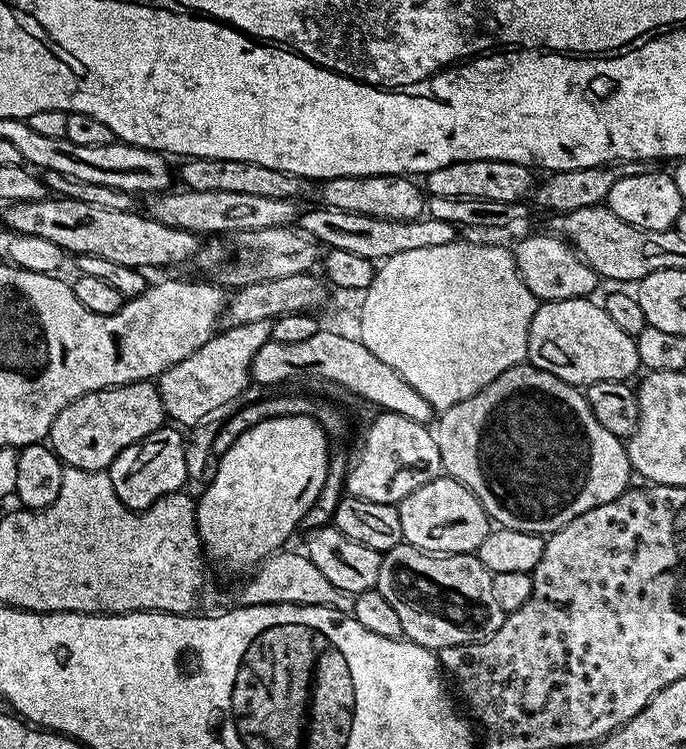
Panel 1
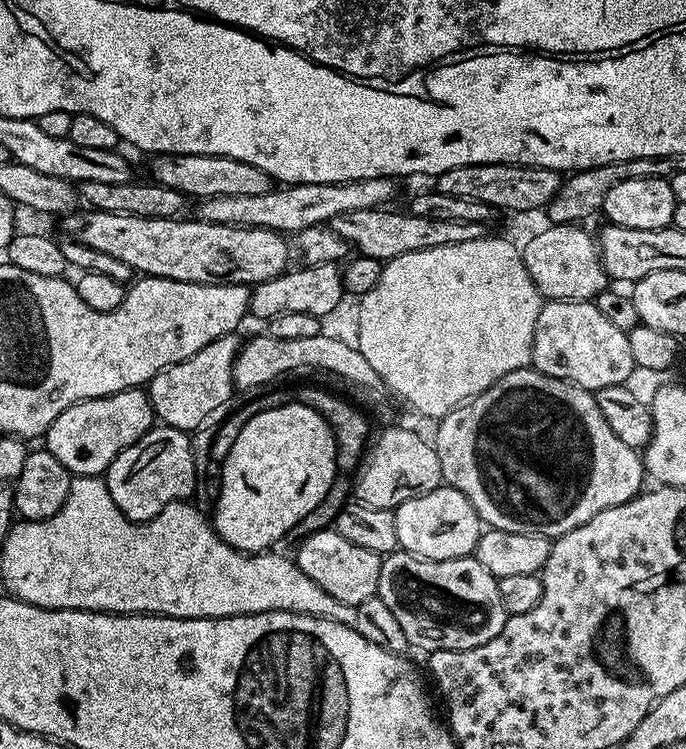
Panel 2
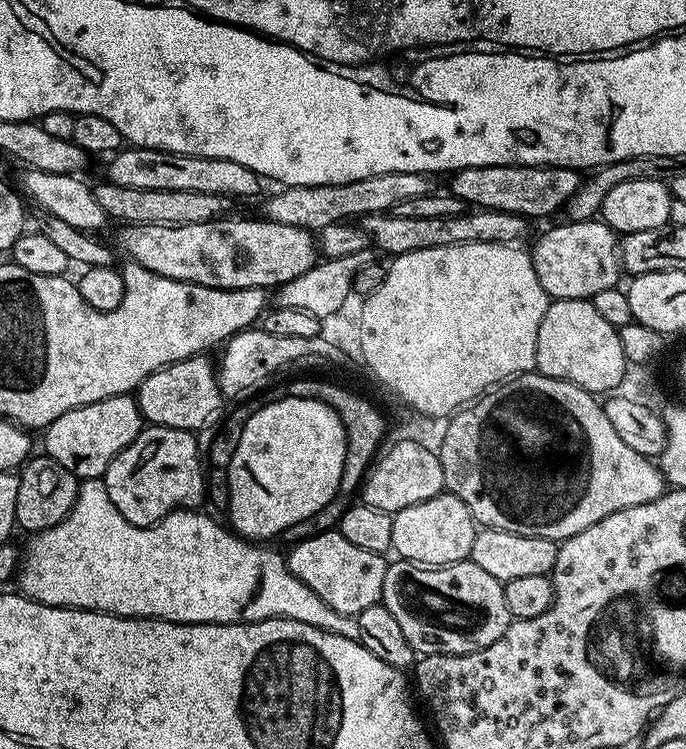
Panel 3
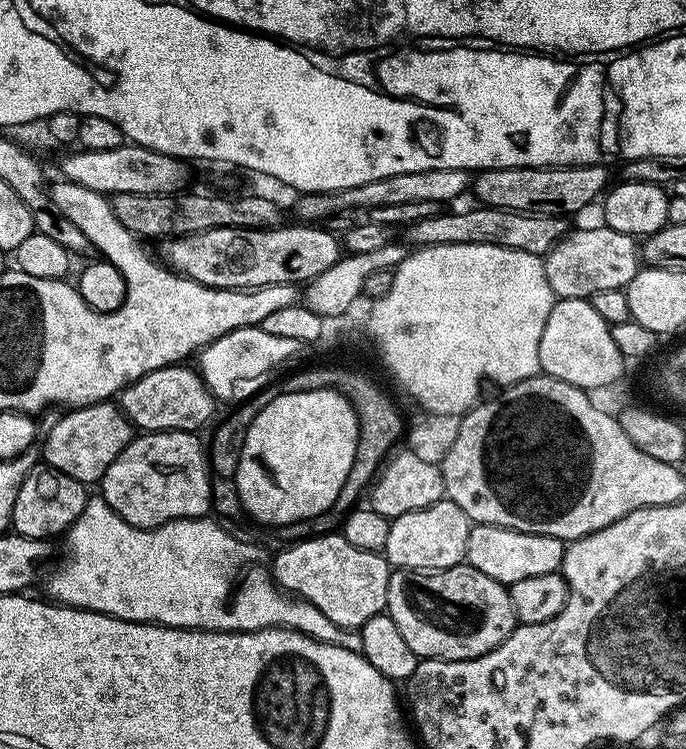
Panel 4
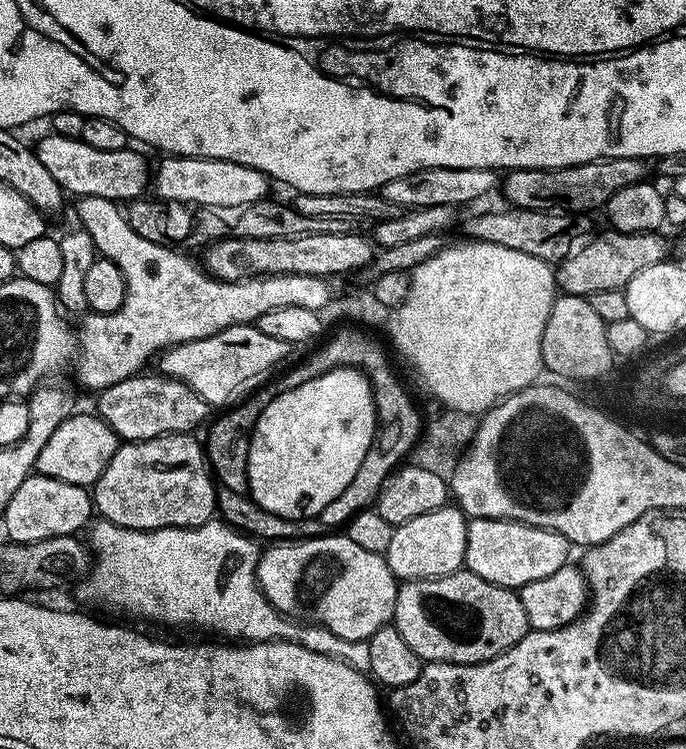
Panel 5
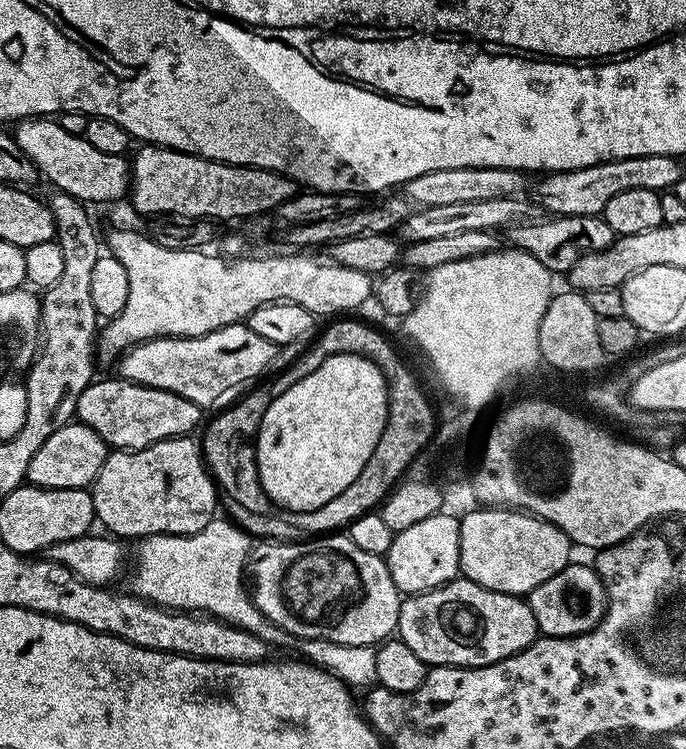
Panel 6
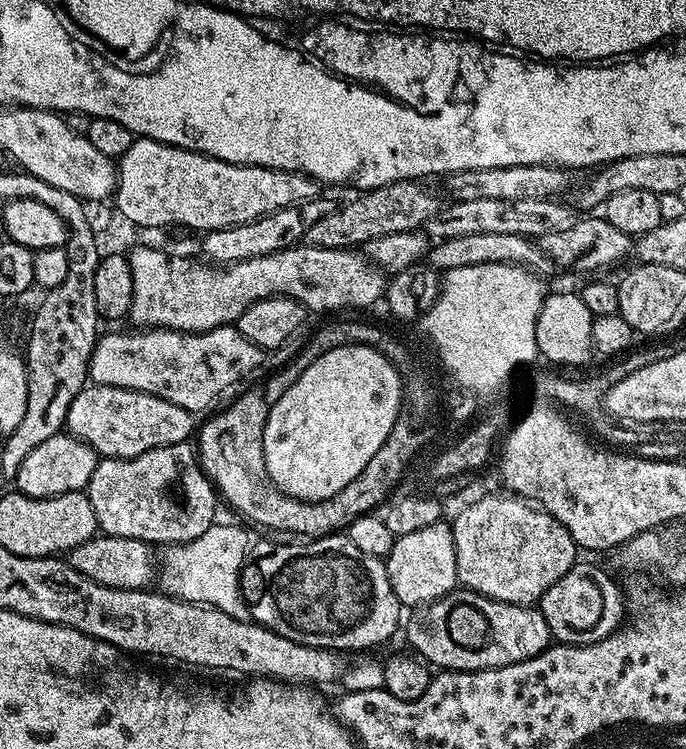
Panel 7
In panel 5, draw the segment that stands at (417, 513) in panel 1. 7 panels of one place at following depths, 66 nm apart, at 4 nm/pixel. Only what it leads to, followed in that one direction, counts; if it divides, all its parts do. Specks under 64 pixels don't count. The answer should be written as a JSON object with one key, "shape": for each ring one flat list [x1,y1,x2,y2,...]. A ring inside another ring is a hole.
{"shape":[[445,506,430,510,430,514,418,514,410,522,394,527,394,538,390,538,390,550,386,559,392,575,401,581,428,580,431,576,445,576,461,571,465,567,466,530,469,517,456,506]]}

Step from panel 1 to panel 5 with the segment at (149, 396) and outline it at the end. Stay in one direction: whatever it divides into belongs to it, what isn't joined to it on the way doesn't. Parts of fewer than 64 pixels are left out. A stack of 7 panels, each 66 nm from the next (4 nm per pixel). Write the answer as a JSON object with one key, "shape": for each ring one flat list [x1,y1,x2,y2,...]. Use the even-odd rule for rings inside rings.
{"shape":[[74,414,54,430,54,435,46,442,42,454,38,454,35,471,42,476,58,478,62,482,74,482,85,486,95,485,96,480,106,470,110,458,114,458,122,441,116,432,98,414,80,416]]}

